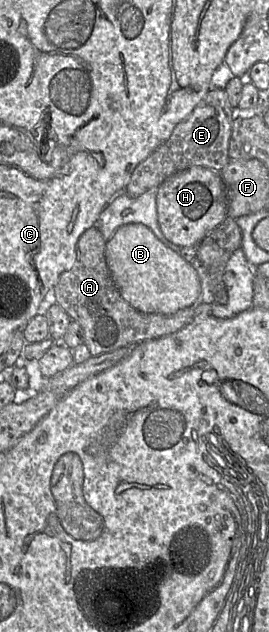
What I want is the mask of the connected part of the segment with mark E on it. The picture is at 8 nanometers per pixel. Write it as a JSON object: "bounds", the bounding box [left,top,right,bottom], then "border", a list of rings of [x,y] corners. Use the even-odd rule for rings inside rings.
{"bounds":[125,88,233,198],"border":[[[210,88],[190,115],[179,122],[169,139],[134,169],[125,192],[132,198],[157,190],[171,176],[193,166],[210,168],[216,172],[229,162],[228,149],[232,131],[233,109],[224,89]]]}

